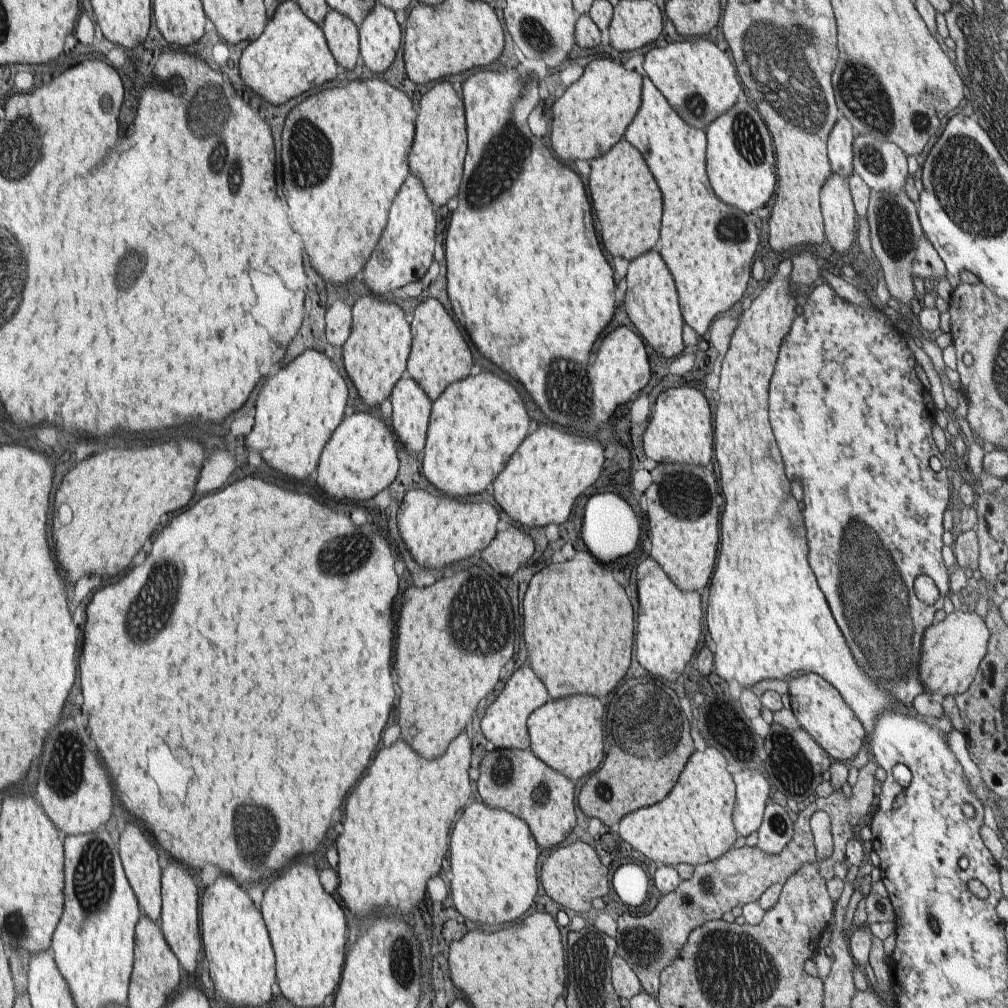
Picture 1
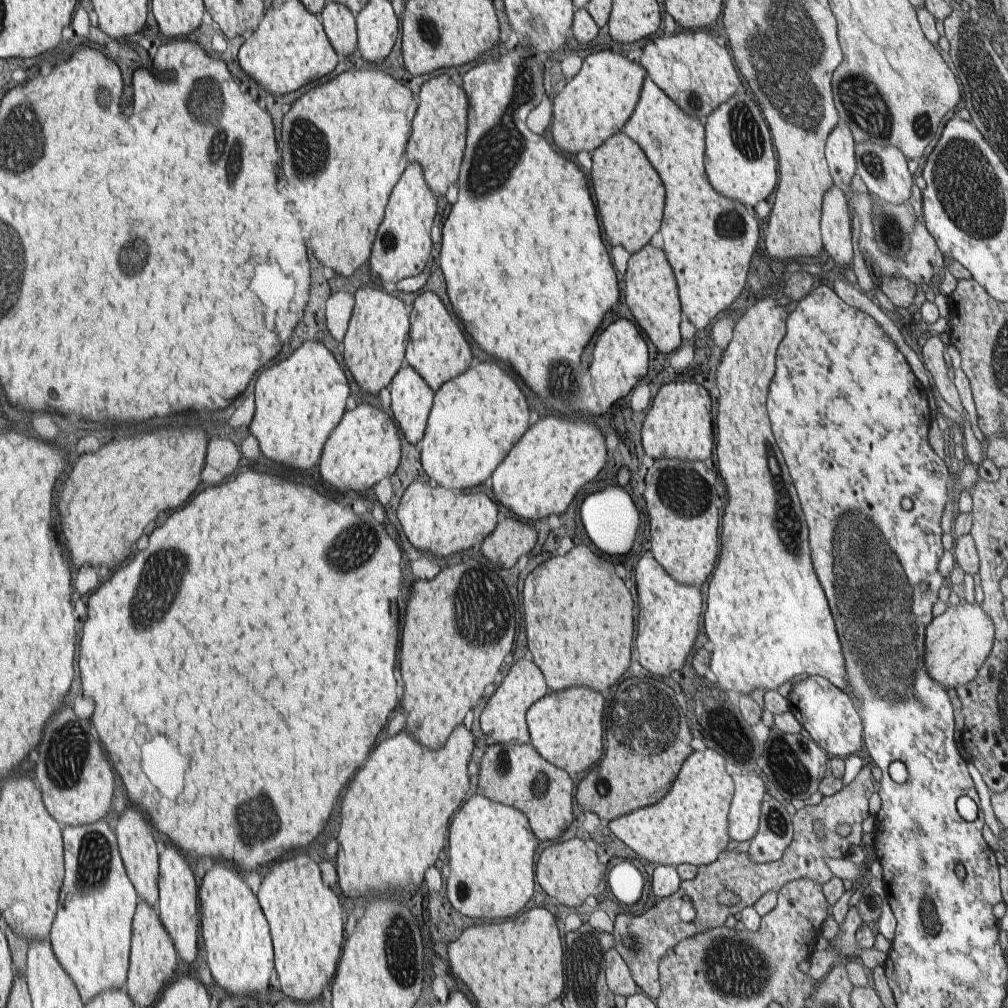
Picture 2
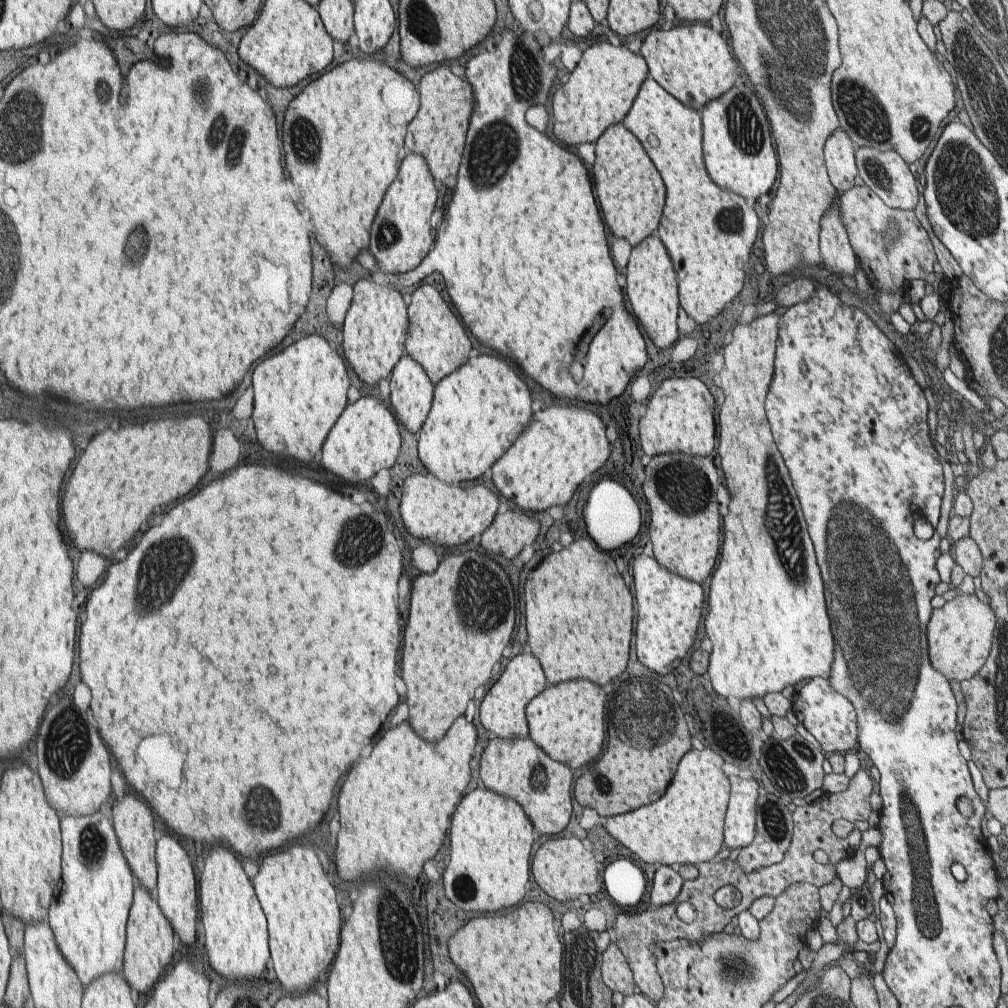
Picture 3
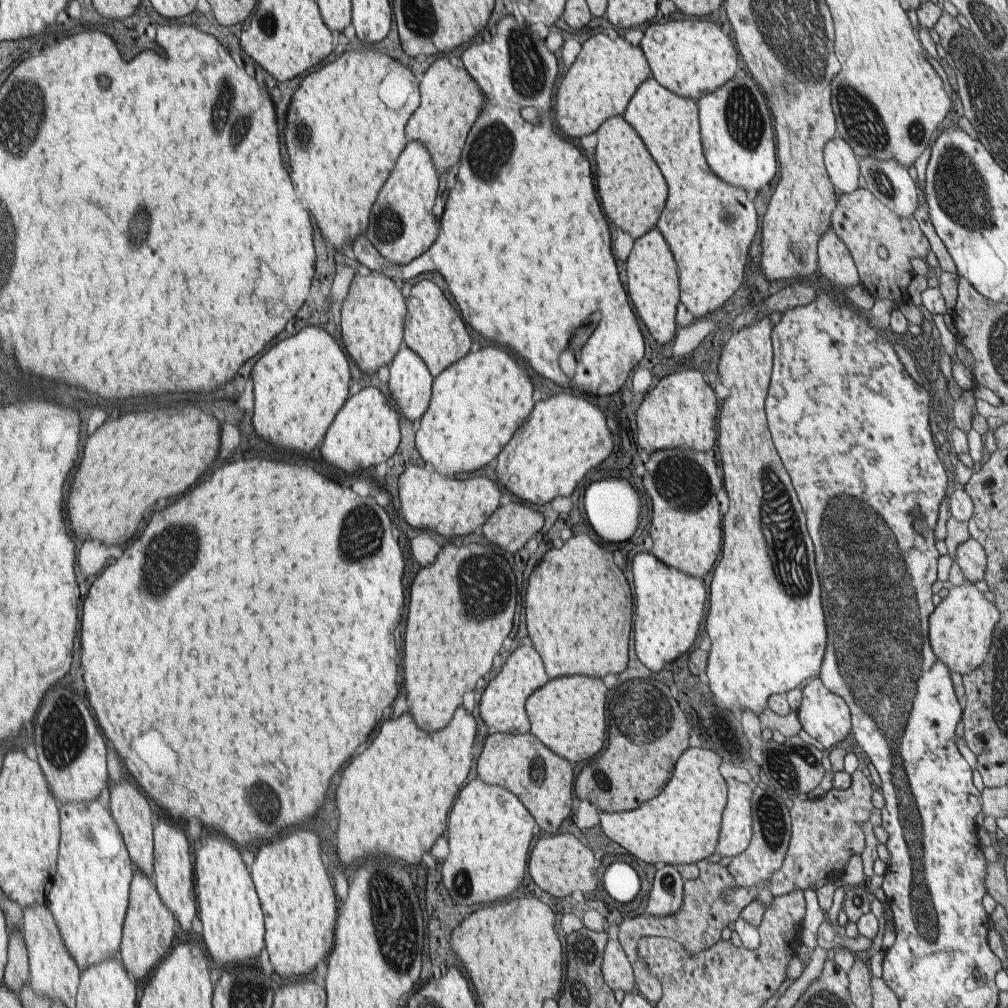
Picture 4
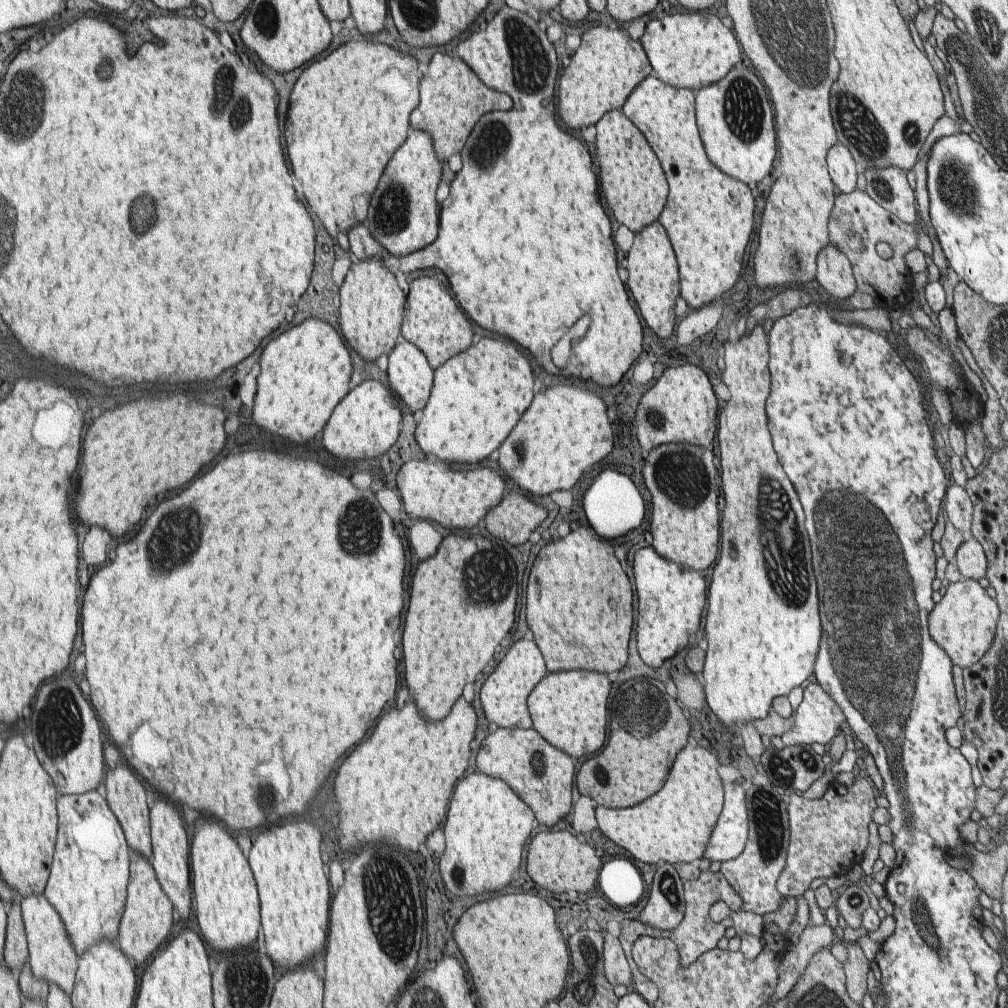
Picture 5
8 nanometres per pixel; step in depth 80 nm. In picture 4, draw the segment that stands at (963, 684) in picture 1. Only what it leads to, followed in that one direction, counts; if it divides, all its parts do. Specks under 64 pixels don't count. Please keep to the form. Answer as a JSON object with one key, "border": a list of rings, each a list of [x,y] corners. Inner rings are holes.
{"border":[[[971,584],[949,586],[949,594],[929,616],[929,641],[940,662],[952,673],[964,676],[977,669],[988,656],[1000,615],[992,600]]]}

